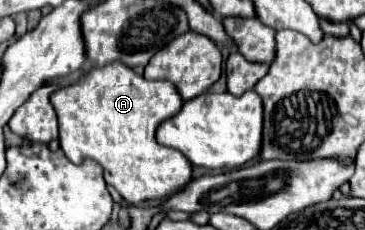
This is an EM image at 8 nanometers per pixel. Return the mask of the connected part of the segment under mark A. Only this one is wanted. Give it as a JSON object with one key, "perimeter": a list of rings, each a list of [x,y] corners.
{"perimeter":[[[112,62],[102,68],[90,68],[86,76],[74,86],[66,86],[52,94],[54,110],[60,124],[60,148],[74,162],[82,164],[84,160],[94,160],[104,168],[106,182],[116,188],[116,192],[128,204],[142,204],[148,200],[162,200],[176,192],[182,192],[186,184],[192,182],[192,164],[184,154],[174,148],[164,148],[156,142],[158,126],[174,118],[182,110],[182,98],[166,80],[146,80],[138,76],[132,68]]]}

